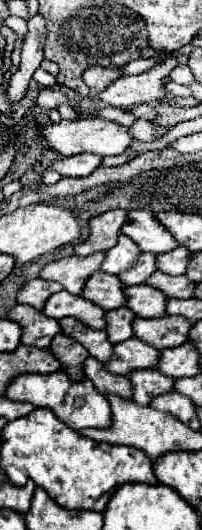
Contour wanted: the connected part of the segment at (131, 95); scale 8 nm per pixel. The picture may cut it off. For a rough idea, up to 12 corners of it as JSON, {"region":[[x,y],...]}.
{"region":[[172,55],[137,76],[123,76],[97,98],[129,110],[155,104],[163,92],[163,72],[177,66]]}

